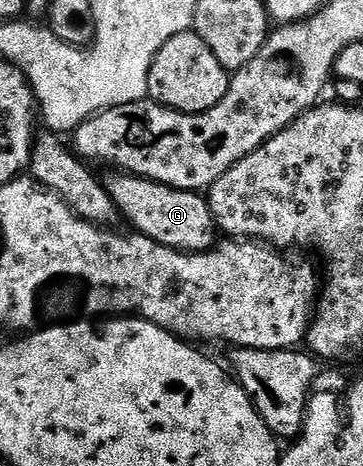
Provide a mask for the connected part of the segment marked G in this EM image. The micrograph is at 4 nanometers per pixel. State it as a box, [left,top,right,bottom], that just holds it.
[106,172,218,254]

